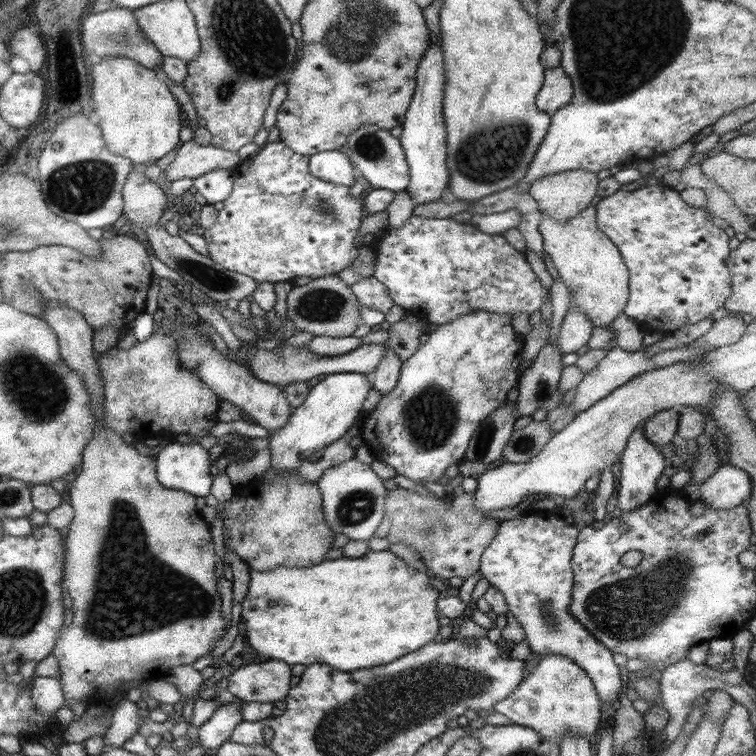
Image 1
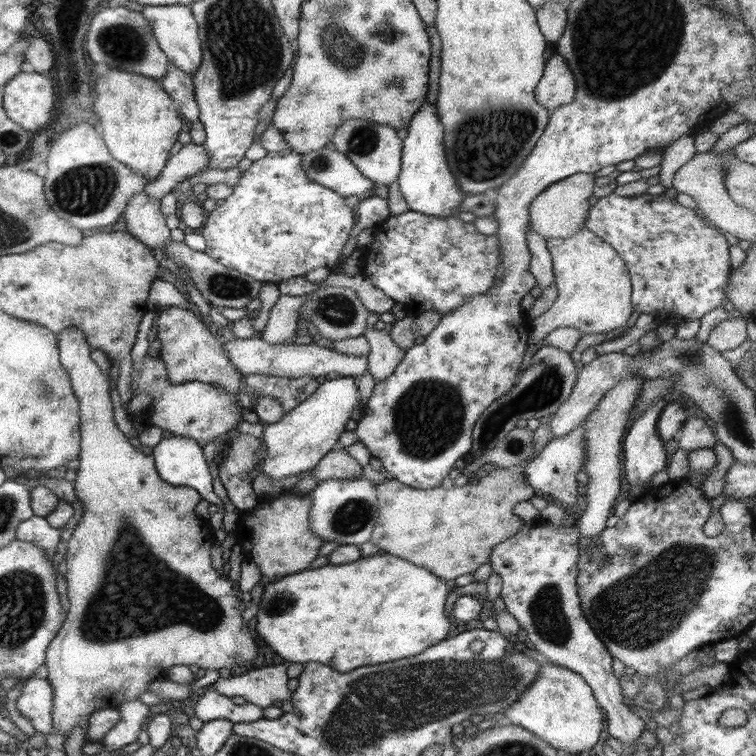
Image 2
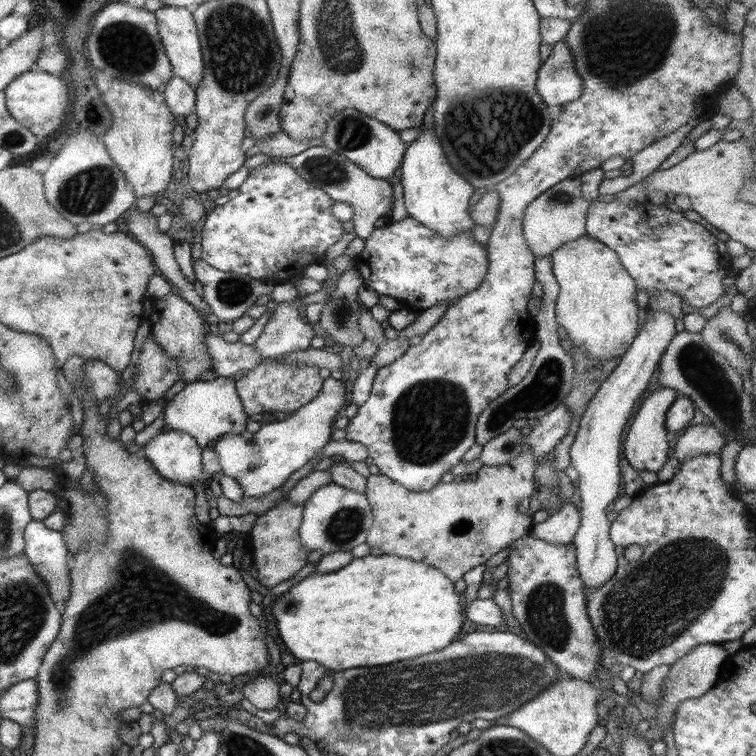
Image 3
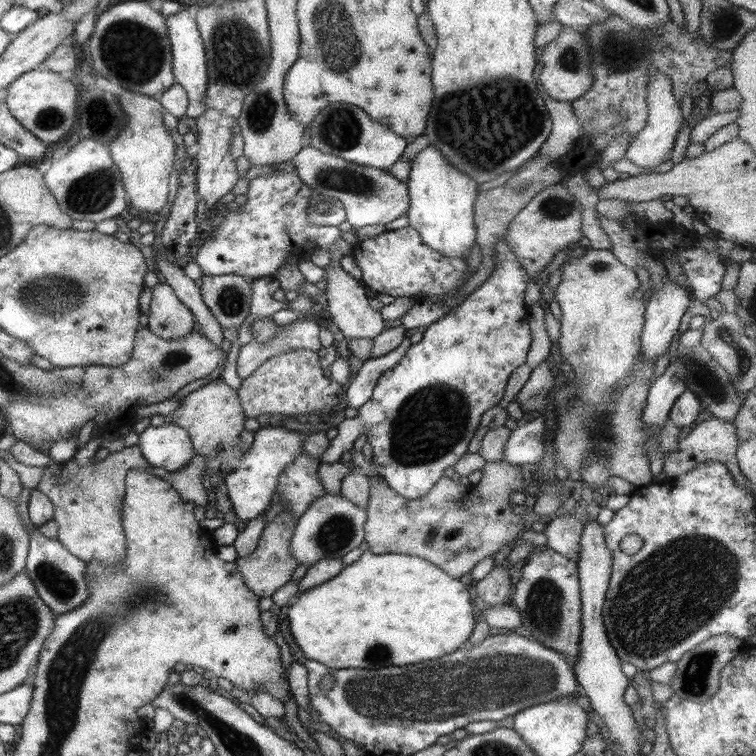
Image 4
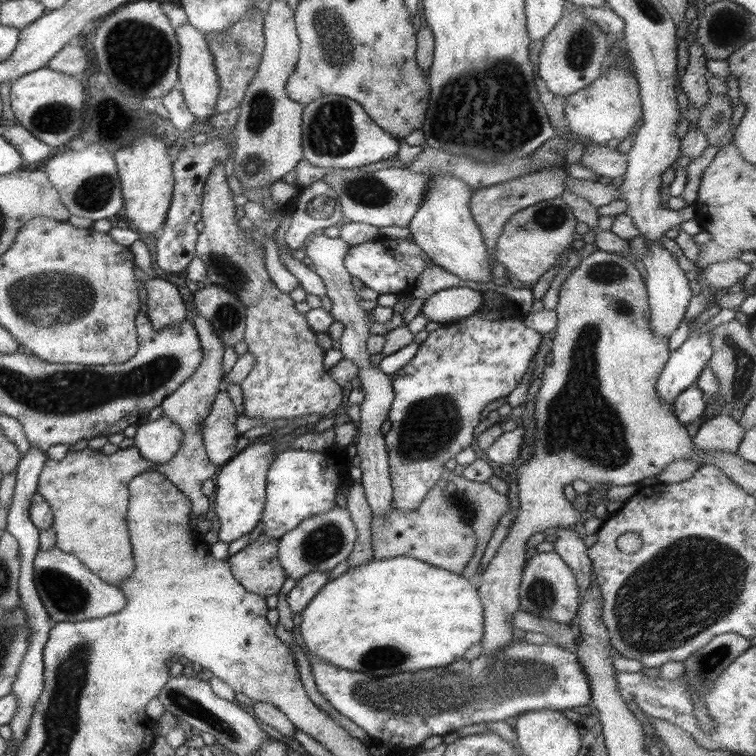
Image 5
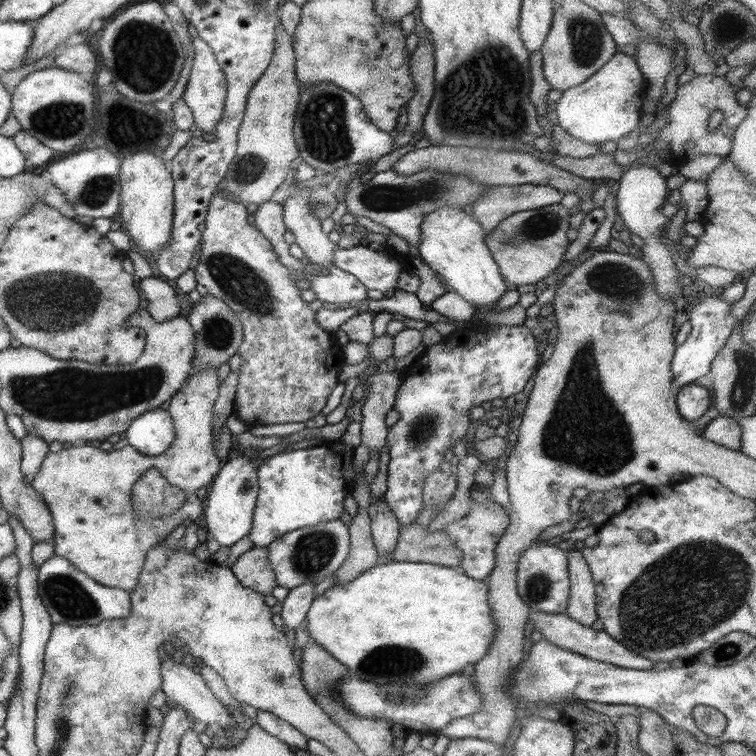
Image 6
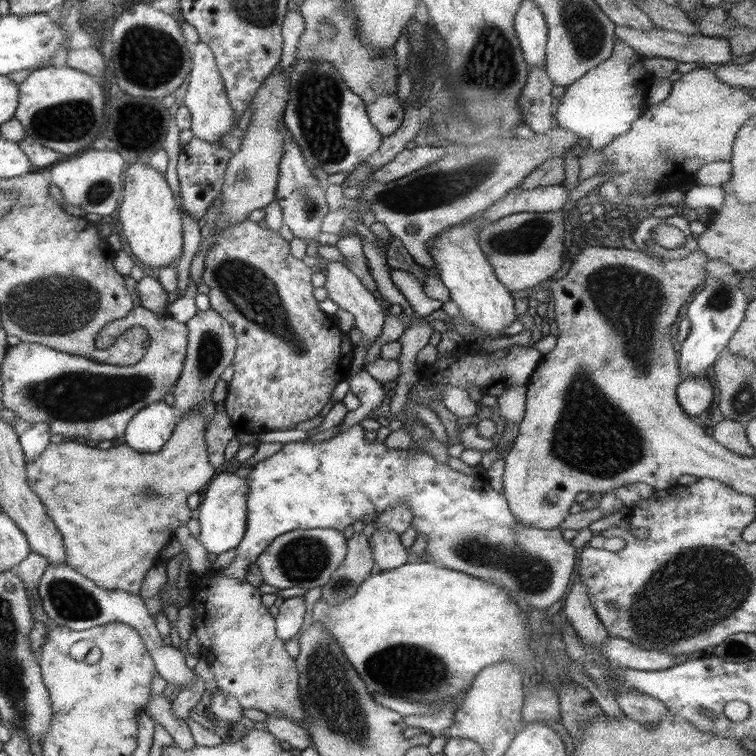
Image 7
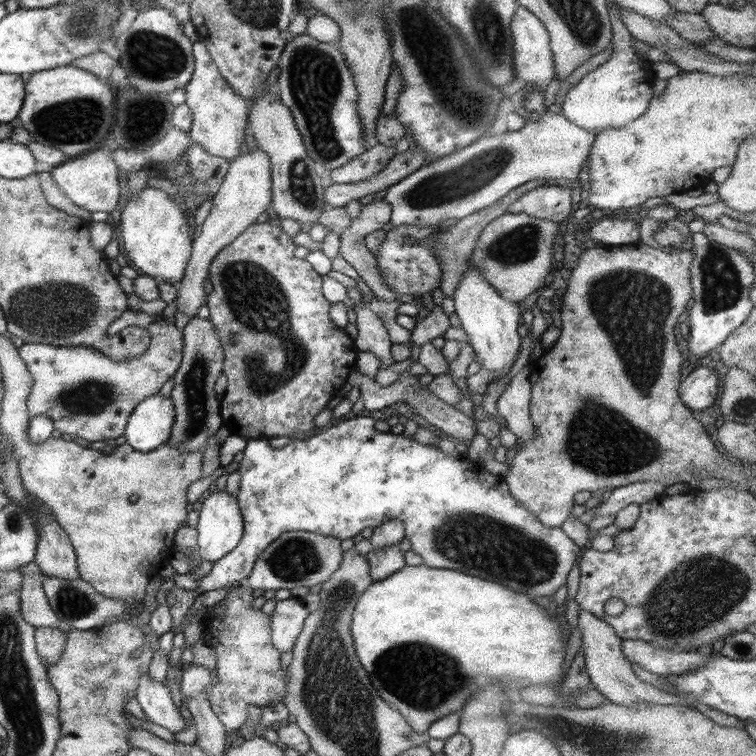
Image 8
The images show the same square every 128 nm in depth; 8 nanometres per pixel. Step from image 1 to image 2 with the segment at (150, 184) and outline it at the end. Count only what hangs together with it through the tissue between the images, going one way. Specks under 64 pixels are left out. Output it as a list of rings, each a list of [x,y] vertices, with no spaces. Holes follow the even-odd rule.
[[[143,190],[131,196],[122,216],[125,231],[155,253],[169,240],[169,229],[159,210],[159,200],[147,198]]]

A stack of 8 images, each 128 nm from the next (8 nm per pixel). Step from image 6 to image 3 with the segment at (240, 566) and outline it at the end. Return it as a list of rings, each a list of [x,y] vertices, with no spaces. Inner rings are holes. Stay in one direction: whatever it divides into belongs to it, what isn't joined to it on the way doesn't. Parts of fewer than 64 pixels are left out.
[[[283,499],[279,507],[271,508],[257,516],[255,526],[252,526],[253,530],[247,533],[248,542],[252,546],[250,556],[255,566],[256,580],[268,590],[283,580],[289,580],[307,562],[307,555],[310,551],[299,542],[302,512],[303,506],[300,502],[291,504]]]

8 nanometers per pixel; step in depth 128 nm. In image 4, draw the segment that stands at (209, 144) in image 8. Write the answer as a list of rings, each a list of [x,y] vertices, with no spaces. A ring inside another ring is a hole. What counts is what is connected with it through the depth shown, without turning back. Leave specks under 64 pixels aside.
[[[186,8],[179,9],[175,14],[165,16],[165,27],[171,47],[172,73],[175,83],[180,84],[187,94],[186,117],[197,119],[203,112],[203,96],[207,86],[207,65],[205,64],[205,49],[196,27],[196,22],[191,18]]]

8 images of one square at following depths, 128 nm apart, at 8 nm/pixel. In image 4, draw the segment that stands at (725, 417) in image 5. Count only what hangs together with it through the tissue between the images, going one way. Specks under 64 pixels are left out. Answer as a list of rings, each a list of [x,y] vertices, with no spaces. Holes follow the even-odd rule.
[[[711,417],[710,419],[704,420],[696,424],[687,436],[677,442],[677,450],[674,450],[672,454],[669,454],[664,458],[664,464],[662,467],[660,479],[673,479],[689,470],[696,468],[699,464],[706,462],[707,460],[716,461],[731,473],[733,481],[752,492],[751,484],[741,474],[738,468],[736,460],[736,446],[737,446],[737,435],[735,435],[735,425],[721,419]]]

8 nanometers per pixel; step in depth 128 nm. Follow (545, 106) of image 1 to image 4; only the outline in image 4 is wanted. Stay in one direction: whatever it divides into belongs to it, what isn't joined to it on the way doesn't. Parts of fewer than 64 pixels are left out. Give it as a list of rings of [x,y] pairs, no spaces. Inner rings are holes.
[[[561,29],[559,34],[557,34],[557,37],[551,40],[549,44],[545,45],[542,53],[538,54],[538,62],[543,64],[543,68],[541,69],[537,82],[539,82],[539,86],[541,86],[543,90],[556,101],[572,102],[589,89],[591,82],[593,82],[593,77],[591,77],[591,73],[589,73],[589,47],[587,47],[587,43],[585,43],[585,37],[583,37],[581,29]]]

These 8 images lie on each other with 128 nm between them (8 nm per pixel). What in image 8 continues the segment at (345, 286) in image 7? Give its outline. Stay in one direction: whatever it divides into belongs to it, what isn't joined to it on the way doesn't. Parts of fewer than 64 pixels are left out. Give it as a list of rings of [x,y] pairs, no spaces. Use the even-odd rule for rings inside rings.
[[[364,299],[353,302],[353,311],[357,317],[355,325],[358,331],[353,340],[355,350],[375,355],[380,367],[390,368],[395,362],[390,354],[392,343],[380,319],[369,310]]]

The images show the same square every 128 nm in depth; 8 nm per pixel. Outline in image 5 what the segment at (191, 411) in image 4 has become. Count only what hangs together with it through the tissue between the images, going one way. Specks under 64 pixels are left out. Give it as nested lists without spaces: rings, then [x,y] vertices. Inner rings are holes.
[[[221,390],[217,392],[207,416],[199,422],[201,427],[201,439],[203,439],[203,449],[208,460],[215,466],[220,467],[225,465],[235,453],[239,450],[240,438],[237,430],[235,430],[234,422],[237,418],[237,413],[234,406],[231,405],[228,394]]]

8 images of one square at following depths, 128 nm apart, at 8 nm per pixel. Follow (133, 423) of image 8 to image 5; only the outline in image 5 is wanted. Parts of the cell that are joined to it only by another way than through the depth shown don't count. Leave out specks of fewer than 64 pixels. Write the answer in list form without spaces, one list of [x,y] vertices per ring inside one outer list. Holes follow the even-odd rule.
[[[154,413],[137,425],[132,445],[137,448],[140,456],[154,464],[167,463],[183,439],[179,426],[159,413]]]

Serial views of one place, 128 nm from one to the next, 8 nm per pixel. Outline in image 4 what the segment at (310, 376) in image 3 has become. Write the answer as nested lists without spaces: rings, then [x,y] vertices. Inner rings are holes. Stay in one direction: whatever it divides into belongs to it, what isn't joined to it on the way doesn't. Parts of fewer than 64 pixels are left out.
[[[307,349],[288,350],[271,356],[246,379],[242,379],[236,394],[246,418],[257,418],[261,414],[287,417],[305,413],[322,414],[329,412],[344,397],[341,385],[323,377],[317,354]]]

